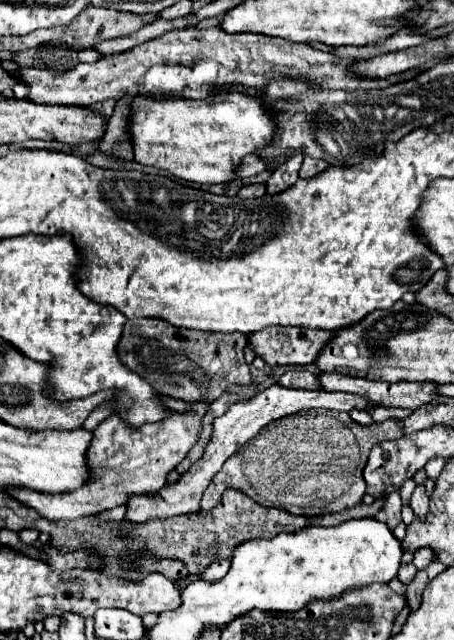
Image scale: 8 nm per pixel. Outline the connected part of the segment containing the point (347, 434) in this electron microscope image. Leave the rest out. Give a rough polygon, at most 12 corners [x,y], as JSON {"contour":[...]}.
{"contour":[[303,411],[263,427],[203,493],[311,517],[365,495],[403,421]]}

